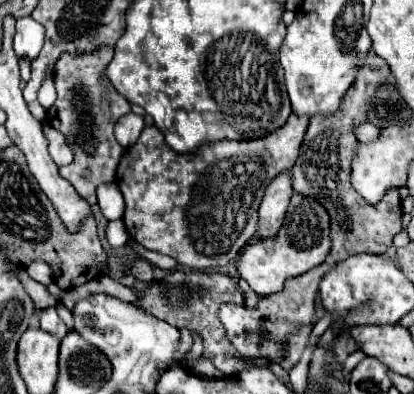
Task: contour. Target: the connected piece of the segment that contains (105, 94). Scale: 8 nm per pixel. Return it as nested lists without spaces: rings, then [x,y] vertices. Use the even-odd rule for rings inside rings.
[[[100,47],[100,51],[92,51],[88,55],[62,55],[60,63],[56,63],[54,75],[58,99],[46,115],[48,121],[66,137],[74,153],[74,161],[66,167],[60,167],[60,175],[68,179],[90,205],[96,203],[96,187],[100,183],[114,181],[118,161],[124,153],[124,147],[114,137],[114,119],[130,113],[128,99],[122,95],[116,97],[116,89],[104,77],[104,69],[110,63],[112,55],[112,47]],[[84,169],[92,171],[90,179],[82,177]]]

